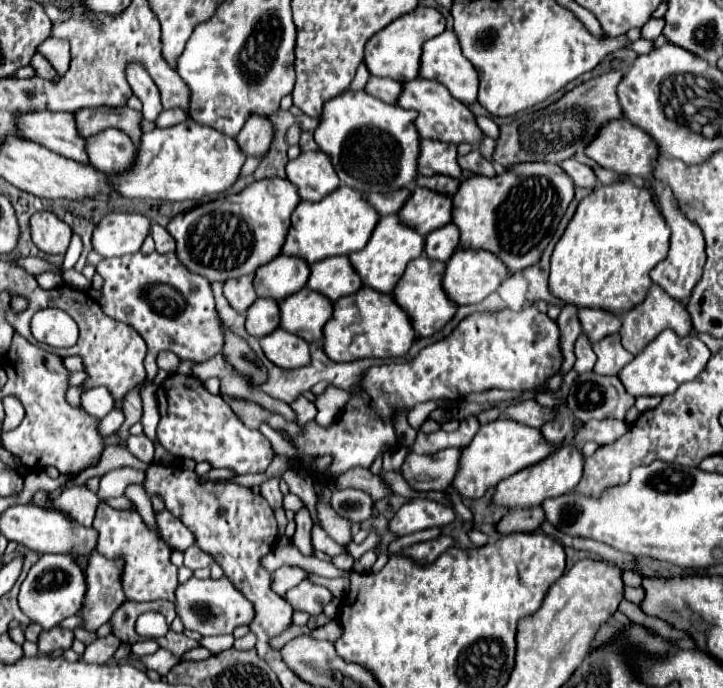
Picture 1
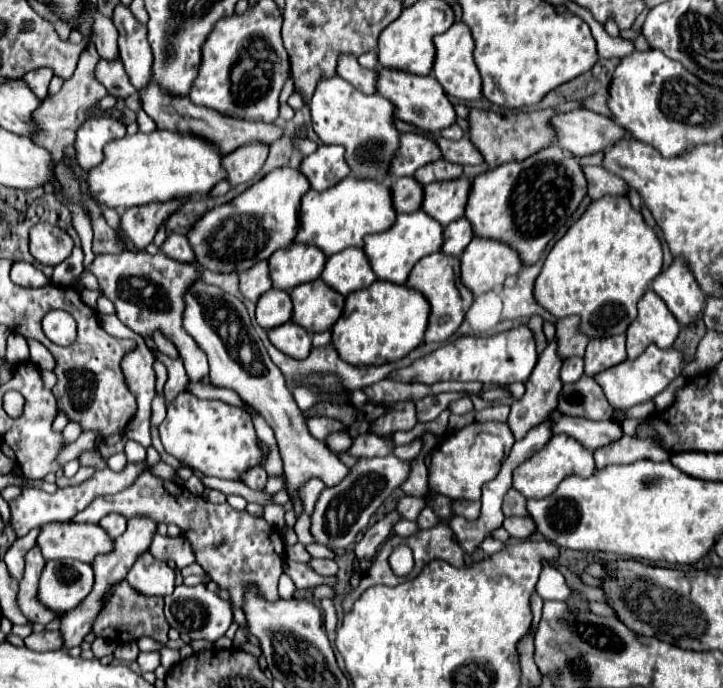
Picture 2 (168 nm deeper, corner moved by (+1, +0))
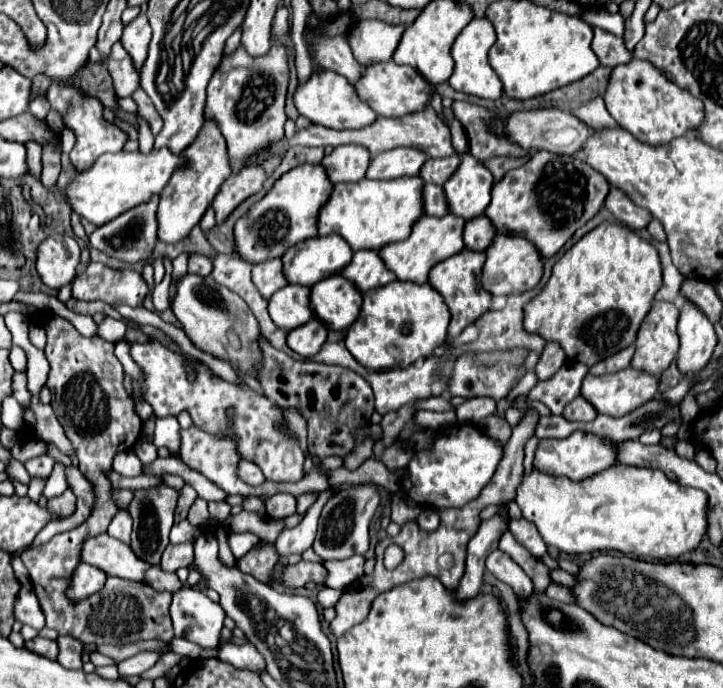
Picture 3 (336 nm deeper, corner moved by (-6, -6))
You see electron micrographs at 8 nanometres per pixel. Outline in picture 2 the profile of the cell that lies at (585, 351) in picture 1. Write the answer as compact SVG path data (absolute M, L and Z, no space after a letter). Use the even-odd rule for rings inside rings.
M570 357L564 361L560 377L564 383L576 383L584 373L584 359L582 357Z

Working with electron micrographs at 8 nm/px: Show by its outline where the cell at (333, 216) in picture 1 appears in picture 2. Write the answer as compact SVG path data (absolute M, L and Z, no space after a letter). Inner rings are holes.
M346 177L342 183L338 183L338 187L330 187L330 191L308 191L302 197L300 229L294 237L294 243L314 245L326 257L348 247L362 247L368 233L386 231L396 219L396 211L390 203L390 183L390 179L384 183L374 183L368 179Z

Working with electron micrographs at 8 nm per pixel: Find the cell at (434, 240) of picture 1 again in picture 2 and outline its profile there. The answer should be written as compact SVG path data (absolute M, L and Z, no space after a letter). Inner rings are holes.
M462 217L462 219L456 219L454 223L446 225L444 227L444 243L442 243L442 253L446 255L452 255L452 257L460 257L464 247L472 241L472 227L470 223Z

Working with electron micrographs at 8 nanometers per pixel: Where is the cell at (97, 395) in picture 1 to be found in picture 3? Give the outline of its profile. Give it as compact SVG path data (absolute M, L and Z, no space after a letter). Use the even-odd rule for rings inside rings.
M55 463L55 469L53 469L51 477L47 479L41 495L47 499L53 499L53 497L61 495L65 489L67 489L67 481L65 481L65 473L63 473L63 463Z

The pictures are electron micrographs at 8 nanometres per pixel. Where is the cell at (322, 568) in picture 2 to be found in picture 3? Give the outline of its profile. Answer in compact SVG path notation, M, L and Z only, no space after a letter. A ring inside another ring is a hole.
M299 561L295 565L285 565L281 569L281 575L277 577L277 583L281 583L287 589L299 589L305 587L305 583L315 581L317 585L323 583L327 571L323 563L309 563L309 561Z

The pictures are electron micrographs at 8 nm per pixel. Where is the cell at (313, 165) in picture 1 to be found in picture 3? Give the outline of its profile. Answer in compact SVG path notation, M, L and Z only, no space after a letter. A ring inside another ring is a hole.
M341 145L325 155L321 165L327 169L331 183L361 181L369 167L371 153L363 145Z

